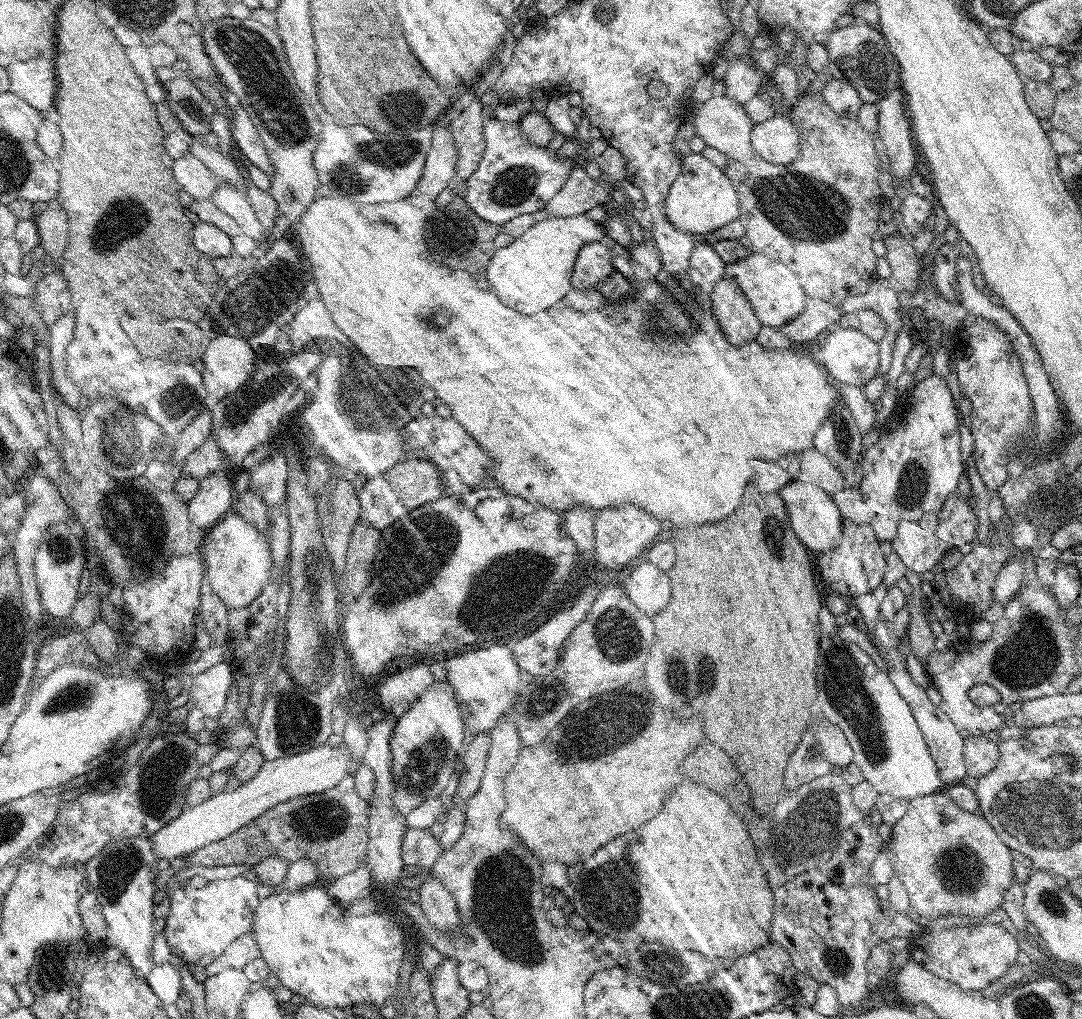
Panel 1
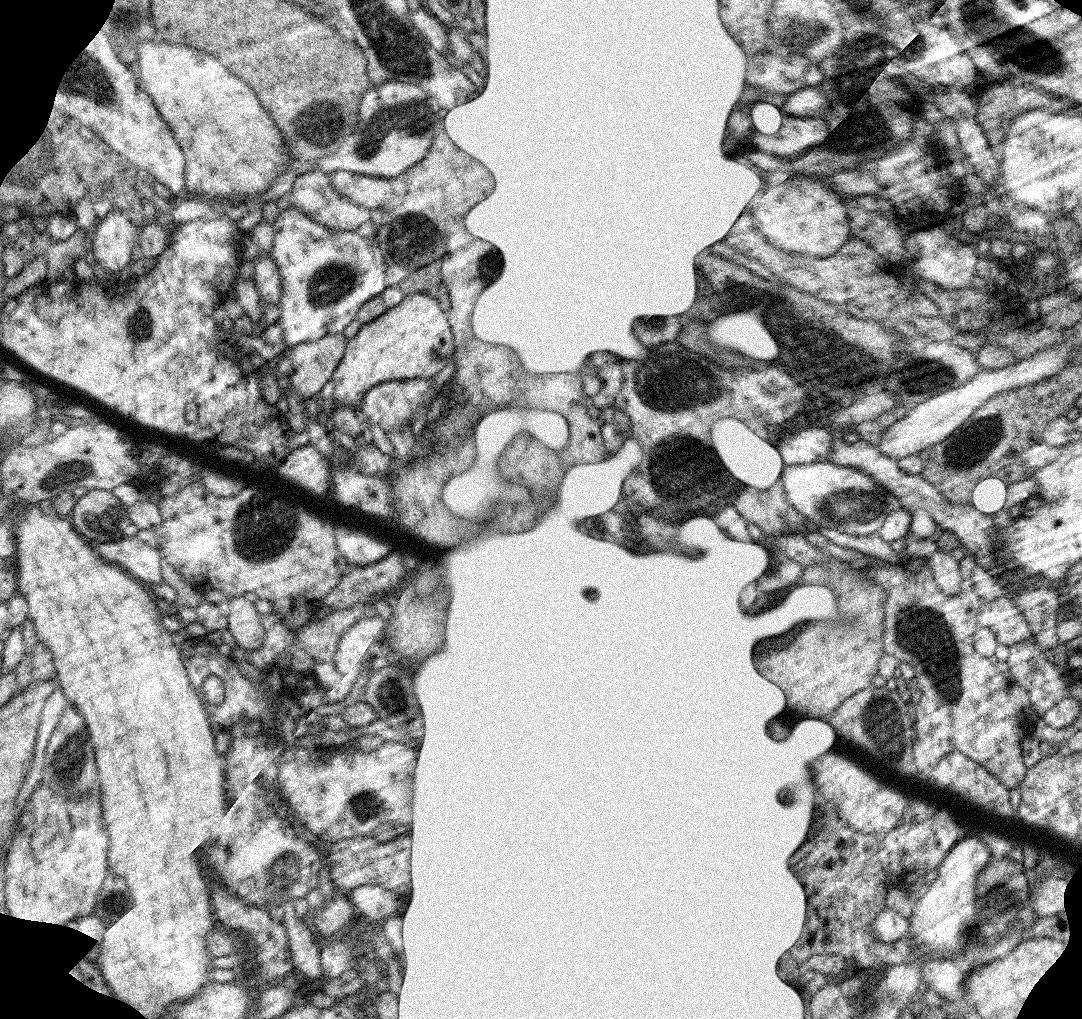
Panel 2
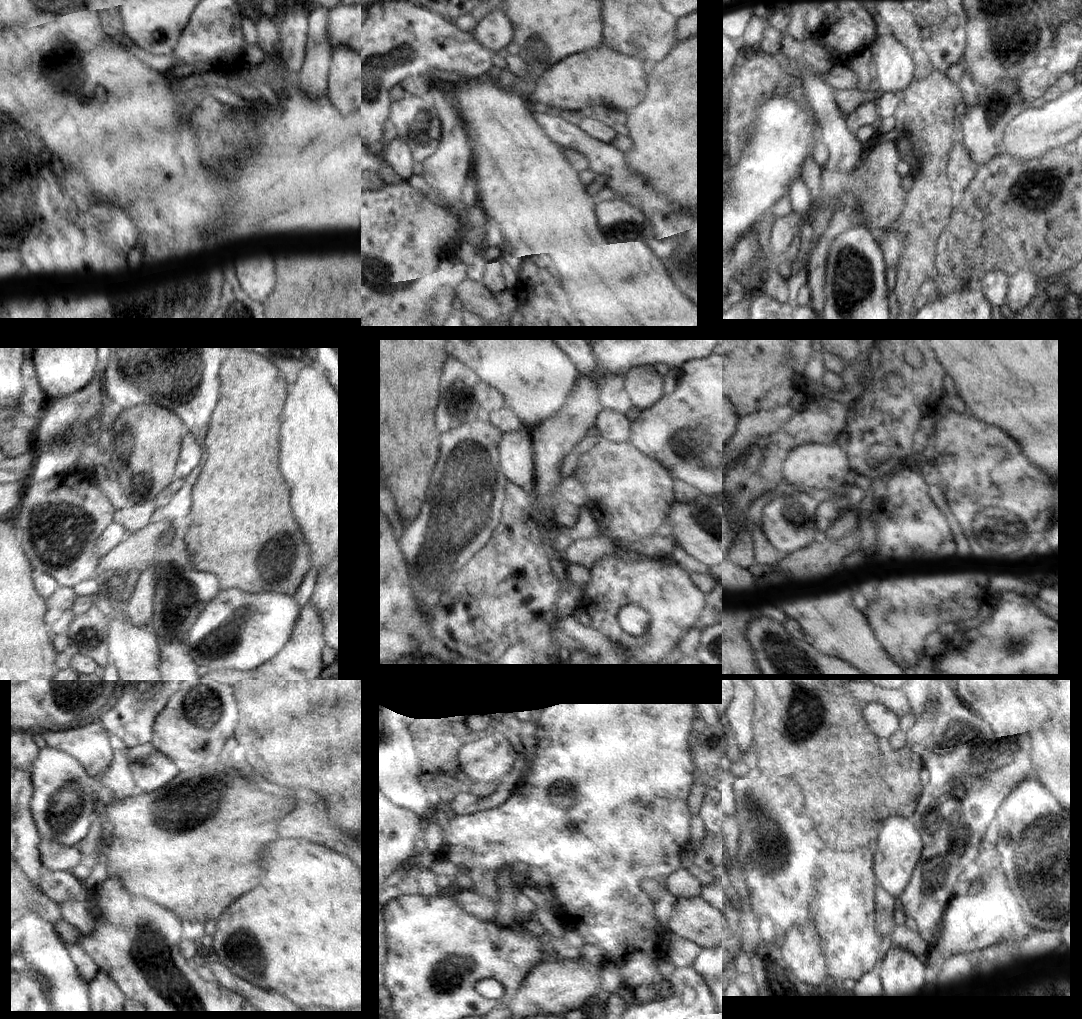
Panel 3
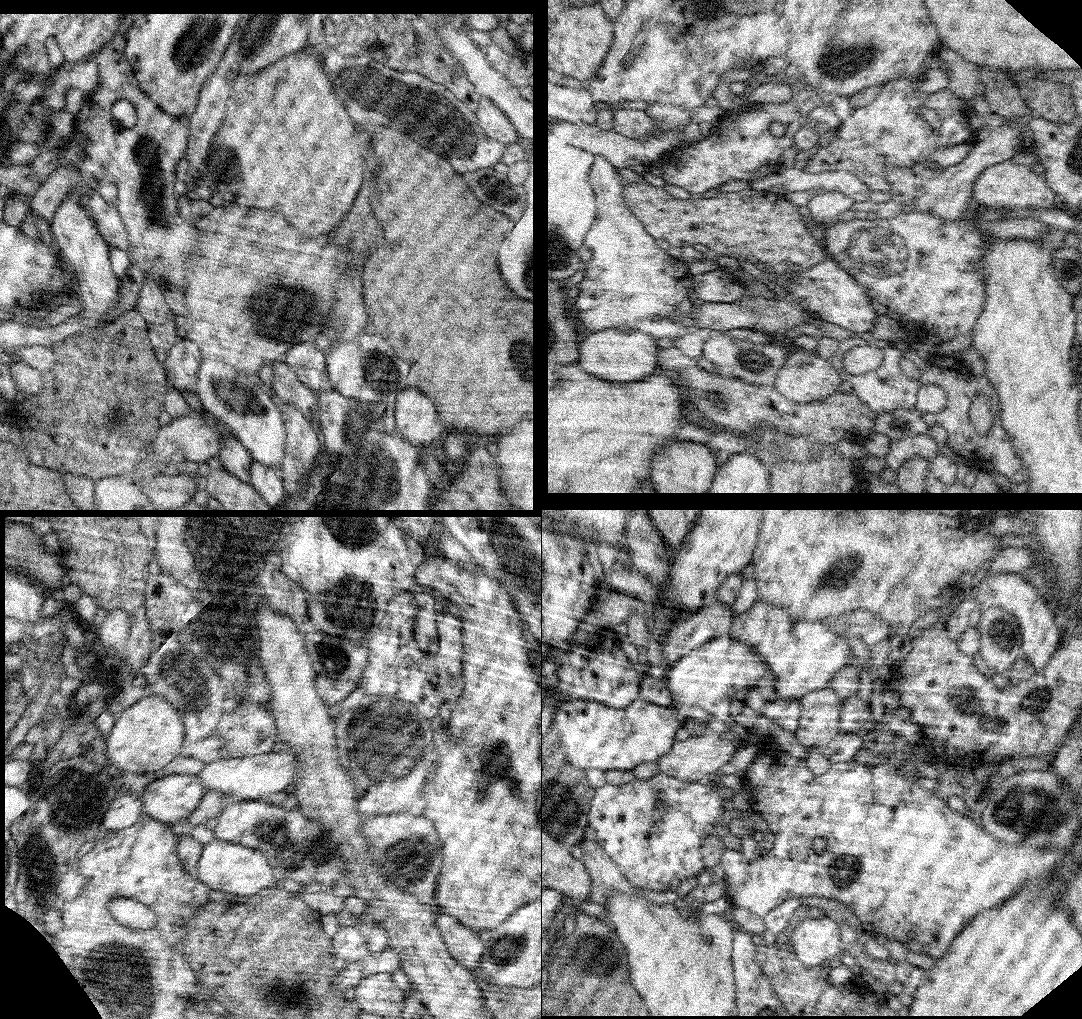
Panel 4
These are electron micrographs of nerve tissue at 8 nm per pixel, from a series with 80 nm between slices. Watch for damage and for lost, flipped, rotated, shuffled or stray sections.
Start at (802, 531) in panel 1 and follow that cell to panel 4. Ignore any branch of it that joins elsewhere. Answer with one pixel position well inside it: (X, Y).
(618, 353)

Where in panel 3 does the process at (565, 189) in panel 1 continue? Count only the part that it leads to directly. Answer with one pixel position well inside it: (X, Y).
(559, 987)

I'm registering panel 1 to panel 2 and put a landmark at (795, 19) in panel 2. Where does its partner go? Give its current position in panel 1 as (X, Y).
(112, 434)

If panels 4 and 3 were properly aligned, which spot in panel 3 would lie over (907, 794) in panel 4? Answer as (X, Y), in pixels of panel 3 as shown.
(678, 799)

